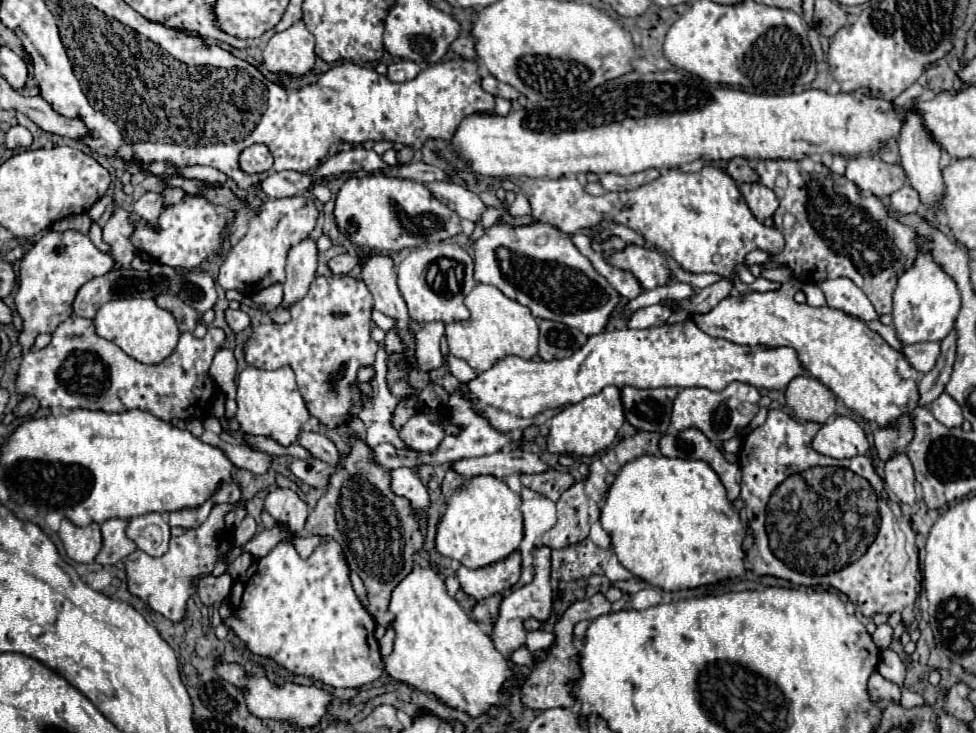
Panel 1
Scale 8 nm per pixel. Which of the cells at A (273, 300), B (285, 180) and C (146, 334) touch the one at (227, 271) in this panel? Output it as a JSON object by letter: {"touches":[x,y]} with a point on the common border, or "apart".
{"A":{"touches":[265,288]},"B":{"touches":[289,196]},"C":"apart"}

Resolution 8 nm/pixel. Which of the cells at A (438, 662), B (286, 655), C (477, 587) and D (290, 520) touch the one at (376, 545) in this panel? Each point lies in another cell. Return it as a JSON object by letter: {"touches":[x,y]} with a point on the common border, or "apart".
{"A":{"touches":[392,591]},"B":{"touches":[341,550]},"C":"apart","D":{"touches":[304,523]}}

